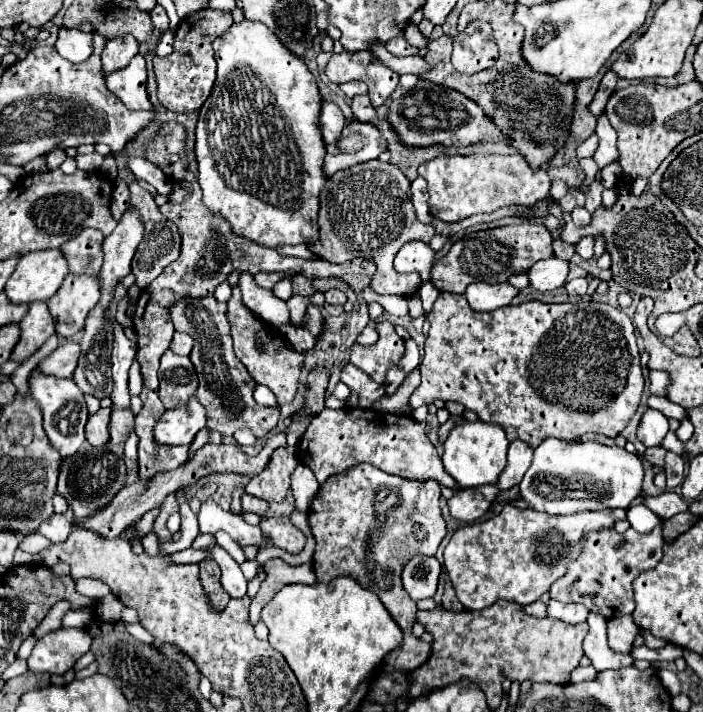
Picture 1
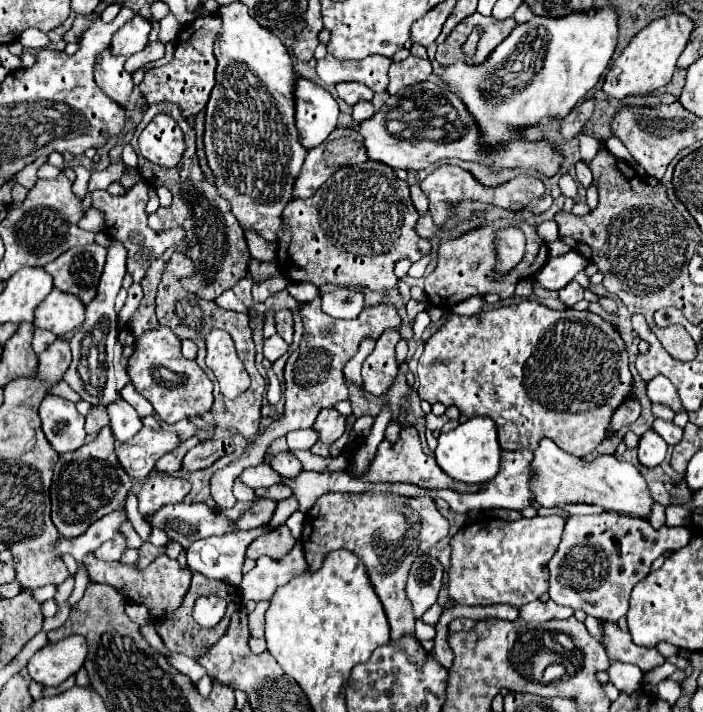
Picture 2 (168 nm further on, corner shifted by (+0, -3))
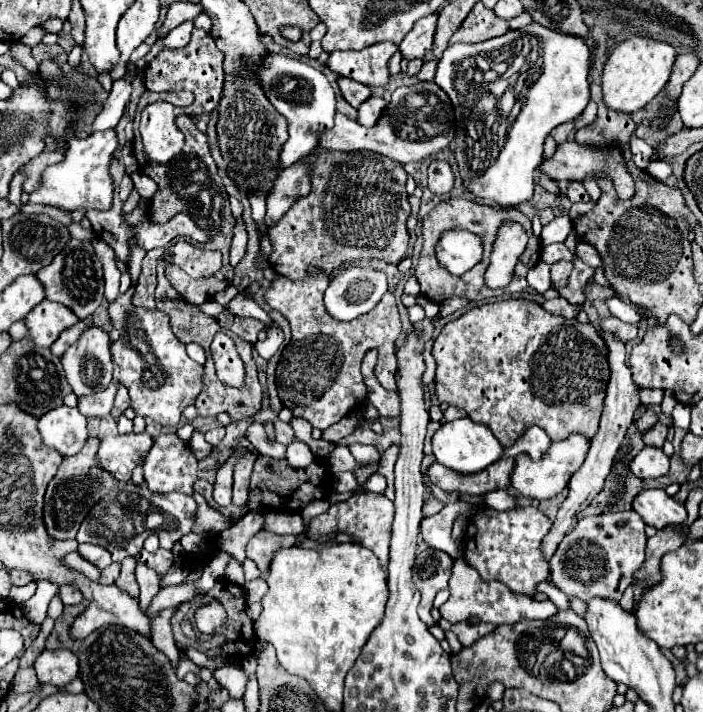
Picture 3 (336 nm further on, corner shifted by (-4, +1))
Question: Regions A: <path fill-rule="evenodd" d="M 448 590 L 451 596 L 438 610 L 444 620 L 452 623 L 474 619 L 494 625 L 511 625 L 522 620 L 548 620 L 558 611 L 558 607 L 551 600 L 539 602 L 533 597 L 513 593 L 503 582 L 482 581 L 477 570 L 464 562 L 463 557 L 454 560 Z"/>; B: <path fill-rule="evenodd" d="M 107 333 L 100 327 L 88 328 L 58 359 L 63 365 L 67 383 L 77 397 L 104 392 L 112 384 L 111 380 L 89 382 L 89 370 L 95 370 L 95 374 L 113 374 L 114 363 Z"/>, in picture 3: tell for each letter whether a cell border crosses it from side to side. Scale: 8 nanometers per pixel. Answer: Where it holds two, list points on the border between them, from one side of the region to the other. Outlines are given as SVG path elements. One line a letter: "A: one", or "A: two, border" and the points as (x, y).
A: one
B: one

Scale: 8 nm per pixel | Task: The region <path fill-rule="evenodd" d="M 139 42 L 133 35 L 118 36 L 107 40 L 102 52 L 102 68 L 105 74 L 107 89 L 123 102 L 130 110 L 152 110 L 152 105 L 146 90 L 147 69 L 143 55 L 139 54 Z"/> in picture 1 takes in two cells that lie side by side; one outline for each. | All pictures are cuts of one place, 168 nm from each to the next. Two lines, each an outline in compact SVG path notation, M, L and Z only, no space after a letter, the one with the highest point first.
M123 35L116 39L107 40L102 52L104 74L126 67L126 64L134 60L139 54L139 44L133 35Z
M143 55L137 56L118 71L105 74L107 89L130 110L152 110L146 90L147 69Z

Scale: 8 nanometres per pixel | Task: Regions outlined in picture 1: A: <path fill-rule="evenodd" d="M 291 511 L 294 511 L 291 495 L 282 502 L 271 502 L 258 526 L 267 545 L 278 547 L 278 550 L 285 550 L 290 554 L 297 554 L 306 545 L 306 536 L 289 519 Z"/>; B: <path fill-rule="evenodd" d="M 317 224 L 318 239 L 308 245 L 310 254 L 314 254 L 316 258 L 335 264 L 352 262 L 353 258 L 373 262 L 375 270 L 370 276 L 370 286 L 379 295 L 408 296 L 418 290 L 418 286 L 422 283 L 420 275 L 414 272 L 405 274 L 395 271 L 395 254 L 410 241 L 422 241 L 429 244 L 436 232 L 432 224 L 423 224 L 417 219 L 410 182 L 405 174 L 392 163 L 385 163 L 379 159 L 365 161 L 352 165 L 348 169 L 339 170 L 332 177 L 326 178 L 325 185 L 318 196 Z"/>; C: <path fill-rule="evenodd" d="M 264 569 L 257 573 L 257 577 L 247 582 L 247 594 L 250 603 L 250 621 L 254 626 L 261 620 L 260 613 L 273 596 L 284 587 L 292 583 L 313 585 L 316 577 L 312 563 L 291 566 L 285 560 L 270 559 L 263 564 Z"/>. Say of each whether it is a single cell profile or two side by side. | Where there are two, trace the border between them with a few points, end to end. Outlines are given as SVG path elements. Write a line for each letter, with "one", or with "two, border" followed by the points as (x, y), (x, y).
A: one
B: one
C: two, border (264, 569), (266, 576), (260, 583), (260, 587), (253, 599)

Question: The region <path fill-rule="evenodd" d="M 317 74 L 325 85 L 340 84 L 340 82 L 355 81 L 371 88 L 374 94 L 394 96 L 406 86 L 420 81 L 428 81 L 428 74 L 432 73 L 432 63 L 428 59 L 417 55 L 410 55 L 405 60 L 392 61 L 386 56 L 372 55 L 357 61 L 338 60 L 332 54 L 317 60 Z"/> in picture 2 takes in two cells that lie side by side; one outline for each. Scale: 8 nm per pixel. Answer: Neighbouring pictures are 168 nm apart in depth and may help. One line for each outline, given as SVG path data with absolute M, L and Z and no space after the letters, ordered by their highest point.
M332 54L317 60L317 74L325 85L355 81L371 88L374 94L387 94L388 71L392 59L372 55L357 61L338 60Z
M410 55L401 61L392 61L388 71L390 82L387 95L394 96L406 86L428 81L428 74L432 73L431 65L431 61L417 55Z

